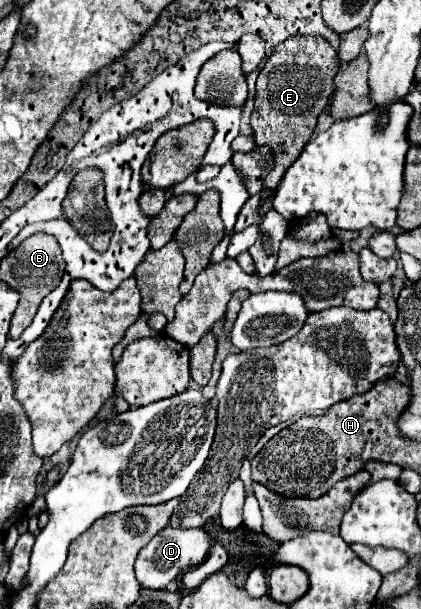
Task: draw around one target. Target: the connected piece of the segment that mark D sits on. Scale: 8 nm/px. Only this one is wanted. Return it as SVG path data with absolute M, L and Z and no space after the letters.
M164 527L138 553L136 579L146 589L166 589L166 585L170 581L174 581L180 573L184 573L186 569L204 561L204 557L208 555L208 549L210 549L210 537L202 529L182 531L182 529L174 529L174 527Z

